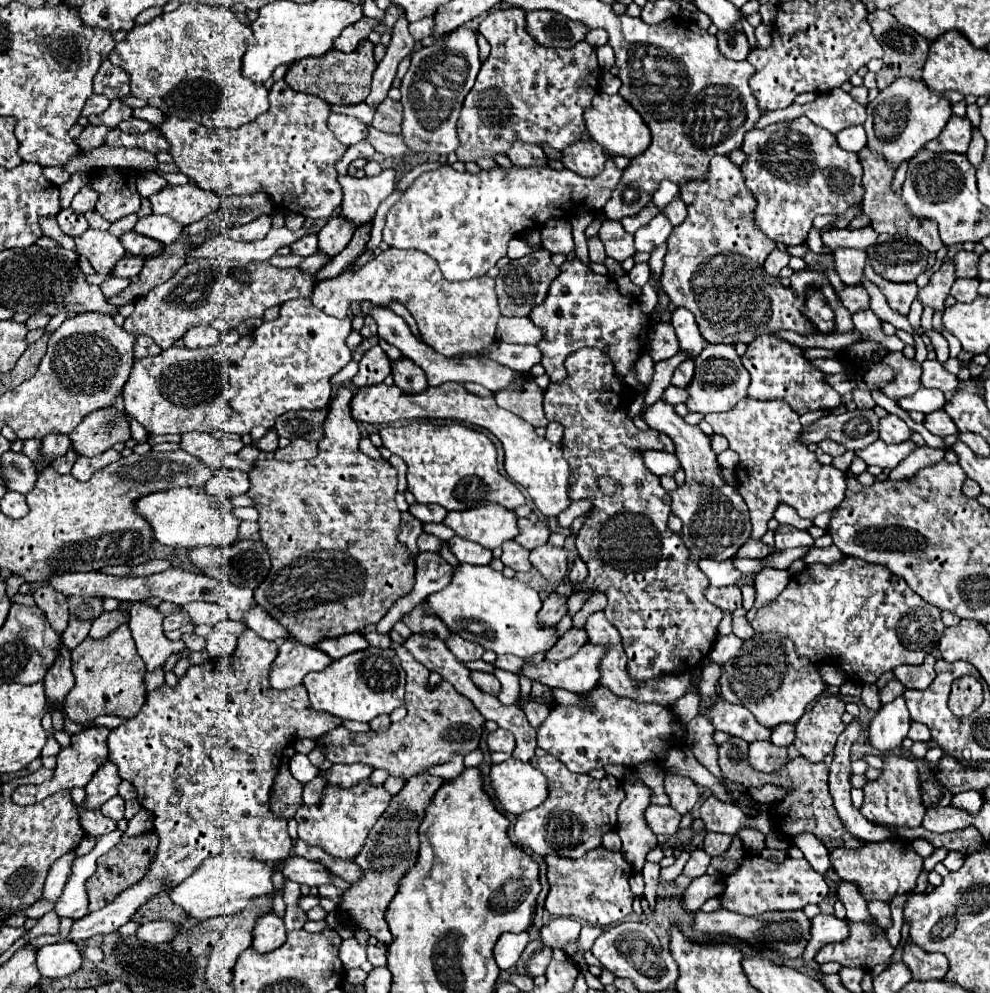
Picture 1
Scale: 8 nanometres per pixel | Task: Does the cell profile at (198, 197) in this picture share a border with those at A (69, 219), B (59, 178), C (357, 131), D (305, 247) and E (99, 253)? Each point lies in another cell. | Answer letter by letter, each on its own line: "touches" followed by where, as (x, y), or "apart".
A: apart
B: apart
C: apart
D: apart
E: apart

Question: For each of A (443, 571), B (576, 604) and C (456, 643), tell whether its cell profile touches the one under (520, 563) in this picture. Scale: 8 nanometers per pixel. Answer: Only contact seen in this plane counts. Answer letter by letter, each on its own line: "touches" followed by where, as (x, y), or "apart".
A: apart
B: apart
C: apart

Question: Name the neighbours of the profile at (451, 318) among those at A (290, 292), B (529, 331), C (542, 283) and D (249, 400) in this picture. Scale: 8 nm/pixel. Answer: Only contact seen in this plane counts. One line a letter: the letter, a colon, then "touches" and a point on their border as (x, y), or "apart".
A: touches (313, 289)
B: touches (495, 326)
C: touches (497, 296)
D: touches (324, 310)

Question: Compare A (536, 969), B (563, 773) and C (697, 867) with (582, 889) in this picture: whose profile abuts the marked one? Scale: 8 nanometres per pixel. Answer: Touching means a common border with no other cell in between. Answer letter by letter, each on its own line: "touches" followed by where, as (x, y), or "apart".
A: apart
B: touches (570, 857)
C: apart

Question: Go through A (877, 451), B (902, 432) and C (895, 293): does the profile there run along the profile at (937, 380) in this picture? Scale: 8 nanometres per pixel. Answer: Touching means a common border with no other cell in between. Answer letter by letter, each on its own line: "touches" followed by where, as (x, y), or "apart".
A: apart
B: apart
C: apart

